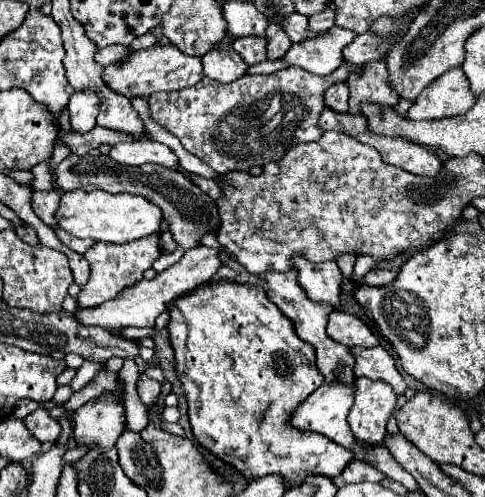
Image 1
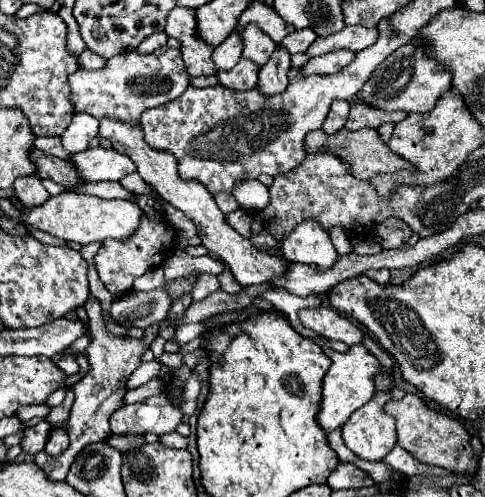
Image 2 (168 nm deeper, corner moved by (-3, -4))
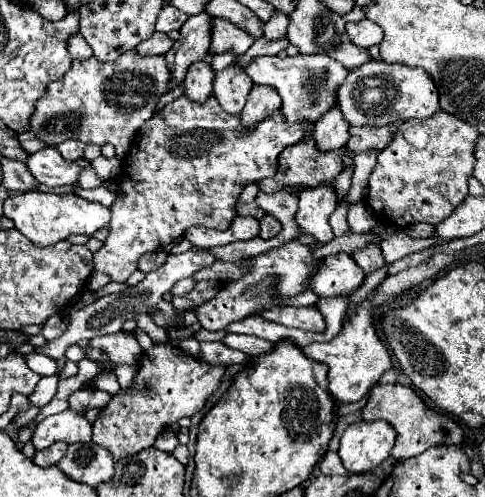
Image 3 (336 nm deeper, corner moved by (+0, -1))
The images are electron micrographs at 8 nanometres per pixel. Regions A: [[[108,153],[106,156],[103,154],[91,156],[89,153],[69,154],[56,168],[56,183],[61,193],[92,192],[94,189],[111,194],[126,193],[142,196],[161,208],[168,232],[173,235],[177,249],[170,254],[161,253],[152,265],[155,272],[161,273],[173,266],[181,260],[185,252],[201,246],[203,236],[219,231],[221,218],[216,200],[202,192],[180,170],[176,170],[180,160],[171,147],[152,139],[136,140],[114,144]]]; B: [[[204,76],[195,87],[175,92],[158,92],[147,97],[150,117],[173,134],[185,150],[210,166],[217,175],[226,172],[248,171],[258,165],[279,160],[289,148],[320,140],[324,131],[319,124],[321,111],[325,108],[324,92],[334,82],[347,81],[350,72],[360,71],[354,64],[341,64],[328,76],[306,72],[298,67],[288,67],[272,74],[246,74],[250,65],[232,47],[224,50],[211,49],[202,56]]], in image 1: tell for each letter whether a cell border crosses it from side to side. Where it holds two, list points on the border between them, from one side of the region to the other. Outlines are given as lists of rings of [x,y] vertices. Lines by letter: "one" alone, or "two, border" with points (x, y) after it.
A: two, border (107, 155), (115, 161), (126, 165), (135, 166), (151, 162), (175, 169)
B: two, border (245, 74), (230, 83), (217, 82), (206, 75), (204, 76)

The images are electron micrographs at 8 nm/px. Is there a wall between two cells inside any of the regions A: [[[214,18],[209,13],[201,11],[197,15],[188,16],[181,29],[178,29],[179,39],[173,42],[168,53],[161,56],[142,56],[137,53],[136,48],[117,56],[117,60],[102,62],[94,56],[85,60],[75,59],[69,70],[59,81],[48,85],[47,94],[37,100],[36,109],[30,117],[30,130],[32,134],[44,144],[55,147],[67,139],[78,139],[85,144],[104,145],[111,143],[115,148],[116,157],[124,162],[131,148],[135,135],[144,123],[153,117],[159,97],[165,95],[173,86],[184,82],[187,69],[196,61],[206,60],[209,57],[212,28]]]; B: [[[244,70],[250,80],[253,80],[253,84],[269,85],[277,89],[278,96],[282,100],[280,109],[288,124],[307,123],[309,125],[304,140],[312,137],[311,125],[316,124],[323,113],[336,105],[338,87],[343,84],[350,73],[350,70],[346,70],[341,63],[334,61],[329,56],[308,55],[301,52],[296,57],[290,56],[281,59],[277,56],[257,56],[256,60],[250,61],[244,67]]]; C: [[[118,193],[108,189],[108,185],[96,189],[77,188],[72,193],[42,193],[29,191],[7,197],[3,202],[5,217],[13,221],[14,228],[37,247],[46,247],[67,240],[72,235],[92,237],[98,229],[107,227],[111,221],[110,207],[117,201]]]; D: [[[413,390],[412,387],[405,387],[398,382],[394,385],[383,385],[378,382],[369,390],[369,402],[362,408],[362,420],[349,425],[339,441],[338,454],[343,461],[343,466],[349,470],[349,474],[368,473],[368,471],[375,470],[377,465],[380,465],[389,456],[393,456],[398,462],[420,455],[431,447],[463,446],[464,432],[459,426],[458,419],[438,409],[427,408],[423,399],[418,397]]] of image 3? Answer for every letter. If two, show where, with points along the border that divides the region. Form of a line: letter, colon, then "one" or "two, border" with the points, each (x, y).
A: two, border (164, 55), (169, 72), (172, 75), (170, 82), (172, 86)
B: one
C: two, border (74, 191), (89, 200), (95, 200), (109, 208)
D: two, border (362, 420), (382, 419), (395, 431), (395, 441), (389, 452), (390, 455)

